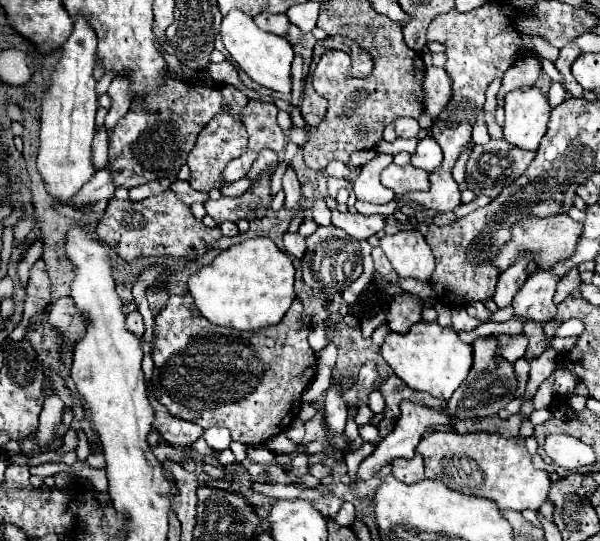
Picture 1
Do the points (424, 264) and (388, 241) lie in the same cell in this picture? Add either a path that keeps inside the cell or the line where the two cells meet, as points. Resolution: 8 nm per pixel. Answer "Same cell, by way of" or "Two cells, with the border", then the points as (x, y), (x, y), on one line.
Same cell, by way of (401, 254)

